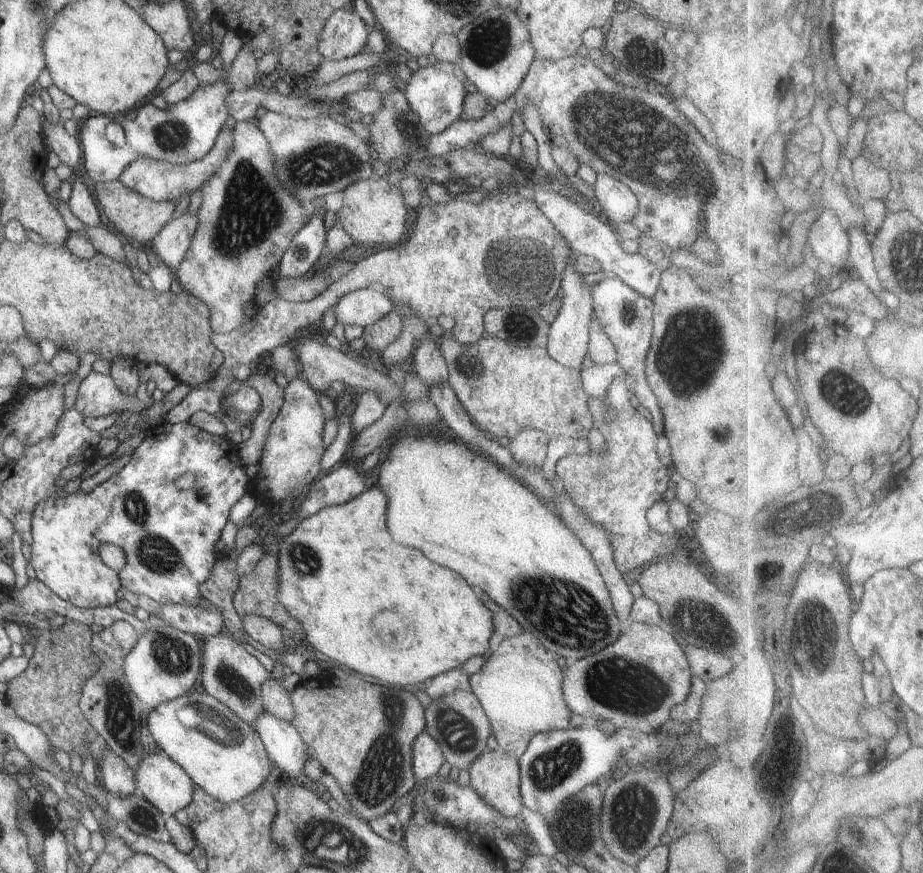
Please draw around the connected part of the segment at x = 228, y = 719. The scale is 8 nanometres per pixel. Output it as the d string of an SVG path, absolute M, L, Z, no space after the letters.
M192 691L188 696L176 697L171 701L159 704L155 709L147 711L145 715L148 730L156 744L186 771L195 786L199 786L212 798L223 803L233 803L262 786L266 780L274 778L274 766L258 731L238 718L225 704L218 702L216 698L206 692Z

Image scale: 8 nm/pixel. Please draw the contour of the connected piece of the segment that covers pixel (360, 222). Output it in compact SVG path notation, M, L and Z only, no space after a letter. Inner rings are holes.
M373 177L348 185L342 194L344 194L343 205L336 213L336 222L353 238L355 243L378 248L380 244L392 246L400 242L404 236L408 238L406 218L410 210L405 205L402 191L397 185L388 183L384 177Z

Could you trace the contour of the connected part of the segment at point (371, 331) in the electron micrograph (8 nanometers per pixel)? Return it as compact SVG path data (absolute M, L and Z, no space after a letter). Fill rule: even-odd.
M390 312L374 324L363 328L361 337L364 339L366 349L381 354L389 344L396 342L402 334L401 317L398 312Z

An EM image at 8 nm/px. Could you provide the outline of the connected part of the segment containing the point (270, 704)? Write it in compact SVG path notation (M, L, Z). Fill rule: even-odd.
M270 678L261 686L263 707L266 712L280 720L291 723L295 715L295 708L290 692L284 689L279 681Z

